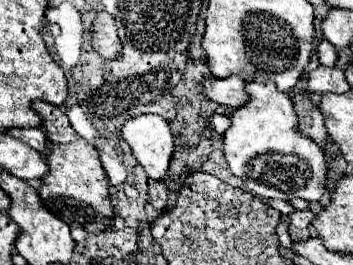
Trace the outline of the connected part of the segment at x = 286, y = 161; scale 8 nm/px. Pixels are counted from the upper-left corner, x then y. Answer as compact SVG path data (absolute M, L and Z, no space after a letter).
M264 77L246 83L246 93L250 93L250 101L232 113L232 125L224 133L224 157L228 161L230 171L240 177L246 189L260 199L292 201L300 197L304 201L320 201L326 193L328 167L322 149L298 129L298 115L294 113L292 99L286 93L280 93L276 85Z

